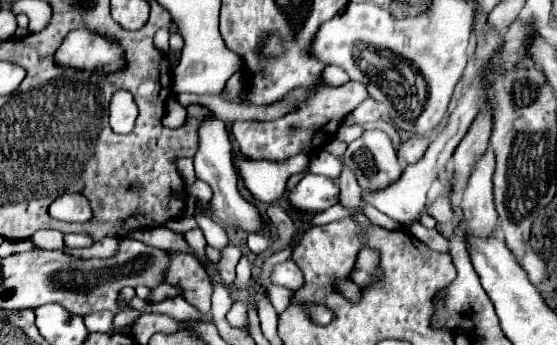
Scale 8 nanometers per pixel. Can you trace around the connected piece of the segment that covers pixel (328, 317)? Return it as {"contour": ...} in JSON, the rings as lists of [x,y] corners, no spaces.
{"contour":[[[309,306],[309,308],[311,308],[311,316],[317,324],[329,324],[333,320],[333,314],[327,308],[323,308],[323,306]]]}

